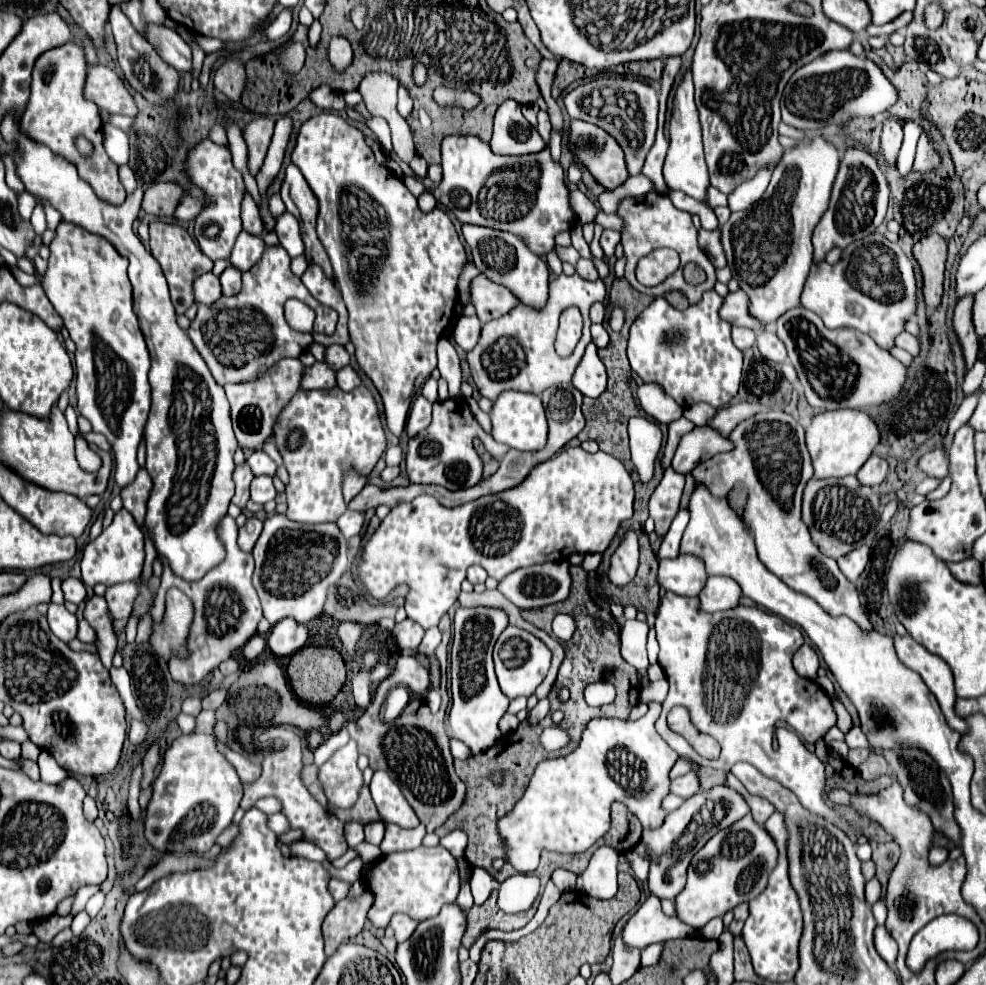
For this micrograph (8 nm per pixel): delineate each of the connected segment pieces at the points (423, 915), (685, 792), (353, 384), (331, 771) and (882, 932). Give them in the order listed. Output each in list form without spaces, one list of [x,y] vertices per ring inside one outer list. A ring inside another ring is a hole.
[[[442,846],[434,848],[414,848],[406,852],[394,852],[376,862],[368,888],[374,892],[374,906],[368,912],[368,918],[376,928],[386,928],[390,916],[404,912],[414,920],[428,920],[440,912],[444,904],[452,904],[460,890],[456,858]]]
[[[692,770],[692,772],[680,776],[680,778],[676,778],[676,780],[672,782],[672,794],[678,794],[678,796],[682,796],[682,798],[690,798],[690,796],[694,796],[698,790],[700,790],[700,780],[698,780],[696,770]]]
[[[346,366],[346,368],[342,368],[338,372],[338,388],[350,392],[350,390],[354,390],[358,386],[362,386],[362,378],[360,378],[360,374],[352,366]]]
[[[350,740],[320,768],[320,782],[324,784],[326,798],[340,808],[350,808],[358,798],[360,786],[364,784],[356,760],[356,742]]]
[[[878,926],[878,928],[874,930],[874,942],[876,942],[878,954],[888,962],[888,966],[894,968],[898,946],[896,946],[896,940],[894,940],[894,938],[890,936],[890,932],[886,930],[886,926]]]

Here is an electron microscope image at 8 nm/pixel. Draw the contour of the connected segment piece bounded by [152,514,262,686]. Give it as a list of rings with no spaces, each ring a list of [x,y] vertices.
[[[228,514],[220,520],[218,524],[218,538],[226,548],[226,558],[214,566],[204,578],[196,580],[196,582],[188,582],[184,578],[178,578],[170,564],[166,562],[166,558],[160,556],[162,560],[162,584],[156,592],[156,600],[154,600],[154,608],[152,608],[152,618],[160,620],[164,614],[164,596],[168,592],[168,588],[178,586],[184,594],[188,594],[194,602],[194,622],[190,628],[190,642],[188,642],[188,650],[190,656],[186,660],[178,660],[172,658],[170,662],[170,674],[174,678],[174,682],[184,684],[184,686],[192,686],[192,684],[200,684],[202,680],[208,678],[208,674],[218,668],[220,662],[228,660],[232,656],[234,650],[242,648],[254,634],[256,634],[256,626],[258,620],[262,618],[262,608],[260,608],[260,600],[258,594],[252,586],[252,572],[254,572],[254,558],[252,554],[246,554],[238,548],[236,544],[236,536],[238,536],[238,526],[234,522],[234,518],[230,518]]]

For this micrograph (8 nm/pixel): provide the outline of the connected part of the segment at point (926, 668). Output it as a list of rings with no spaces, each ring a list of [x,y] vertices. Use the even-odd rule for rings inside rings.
[[[894,636],[896,640],[896,652],[902,664],[914,672],[918,672],[928,686],[928,690],[936,696],[940,702],[940,708],[946,716],[946,722],[952,730],[958,730],[960,734],[966,732],[966,722],[956,714],[956,690],[954,690],[954,678],[950,666],[928,652],[924,646],[914,642],[910,636]]]

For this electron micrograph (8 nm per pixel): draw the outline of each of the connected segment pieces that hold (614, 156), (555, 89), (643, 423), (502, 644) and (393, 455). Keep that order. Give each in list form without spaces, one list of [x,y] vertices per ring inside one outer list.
[[[570,122],[570,146],[582,166],[606,188],[612,190],[628,178],[622,148],[610,134],[588,122]]]
[[[562,60],[560,66],[558,66],[558,72],[556,72],[556,80],[554,80],[554,86],[552,86],[552,96],[554,98],[560,98],[560,94],[576,80],[582,80],[582,66],[574,64],[574,62],[566,62]]]
[[[634,416],[630,418],[628,434],[630,434],[632,462],[640,474],[640,480],[646,484],[654,476],[654,466],[662,444],[662,432],[652,420],[644,416]]]
[[[508,626],[496,646],[494,646],[494,666],[496,666],[496,676],[500,682],[502,692],[514,700],[516,696],[532,696],[534,690],[540,686],[540,682],[546,678],[548,668],[550,668],[550,660],[552,660],[552,652],[548,650],[548,646],[544,646],[540,642],[540,638],[536,638],[534,634],[516,628],[516,626]]]
[[[390,446],[386,450],[386,464],[388,466],[398,466],[404,460],[404,450],[402,446]]]

